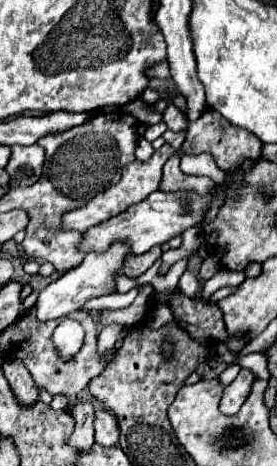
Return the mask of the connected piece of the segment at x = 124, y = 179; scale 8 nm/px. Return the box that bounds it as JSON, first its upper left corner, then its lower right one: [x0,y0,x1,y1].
[61,144,175,232]

